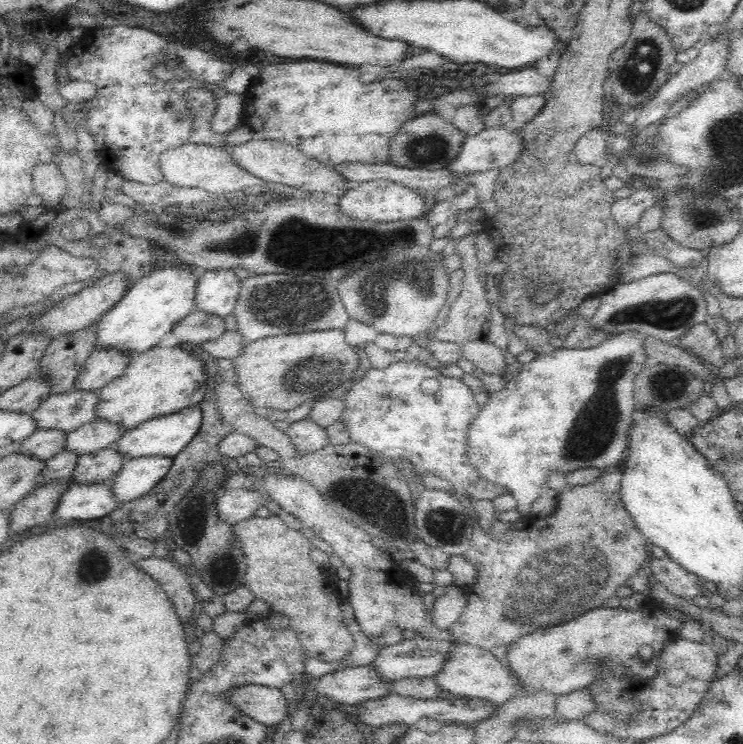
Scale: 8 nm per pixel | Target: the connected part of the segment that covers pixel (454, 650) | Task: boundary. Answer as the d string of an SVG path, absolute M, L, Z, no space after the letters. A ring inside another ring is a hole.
M455 641L448 649L440 670L431 677L445 696L479 698L498 706L518 696L521 690L513 674L508 672L507 665L500 663L490 651L462 641Z

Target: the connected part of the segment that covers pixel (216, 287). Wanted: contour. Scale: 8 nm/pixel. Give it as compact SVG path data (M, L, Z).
M230 269L200 271L194 294L194 310L223 318L232 314L238 294L240 280Z

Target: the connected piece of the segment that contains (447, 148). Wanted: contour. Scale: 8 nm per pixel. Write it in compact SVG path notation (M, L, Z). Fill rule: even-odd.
M419 114L403 122L388 139L387 162L408 169L444 169L460 152L464 137L463 132L439 115Z

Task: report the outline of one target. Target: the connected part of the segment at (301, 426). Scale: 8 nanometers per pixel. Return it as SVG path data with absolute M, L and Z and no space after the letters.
M306 418L290 424L287 433L298 456L306 456L327 445L326 430Z

